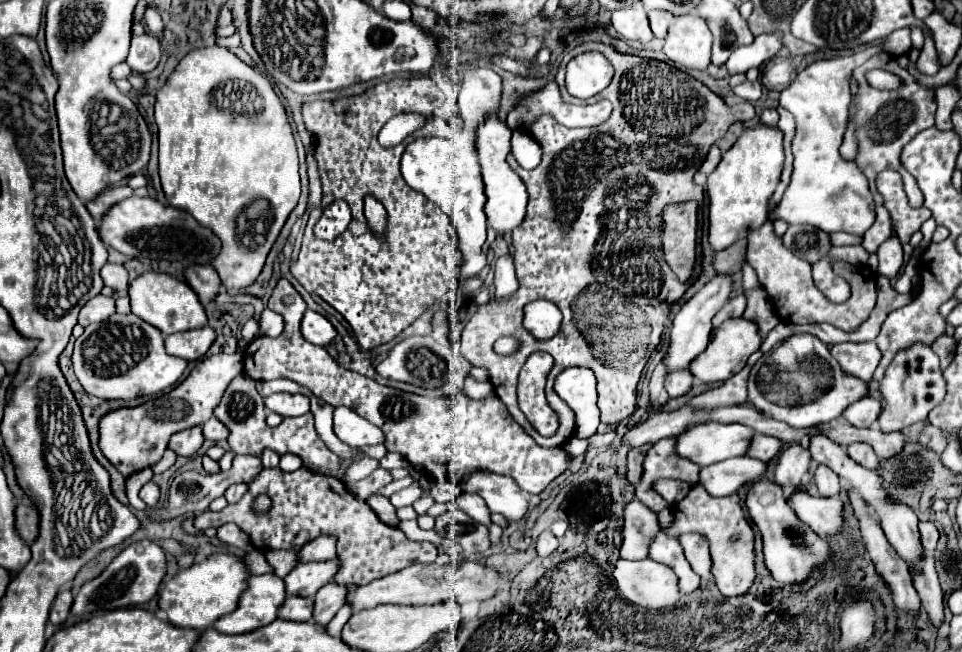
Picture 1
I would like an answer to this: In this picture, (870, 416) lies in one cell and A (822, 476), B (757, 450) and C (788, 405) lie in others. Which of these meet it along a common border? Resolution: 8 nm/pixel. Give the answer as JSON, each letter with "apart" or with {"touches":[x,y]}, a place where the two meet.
{"A":"apart","B":"apart","C":{"touches":[851,403]}}

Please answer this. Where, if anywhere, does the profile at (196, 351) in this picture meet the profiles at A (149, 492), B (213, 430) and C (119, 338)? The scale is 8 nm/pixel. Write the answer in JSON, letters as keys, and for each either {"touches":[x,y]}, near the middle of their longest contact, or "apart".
{"A":"apart","B":"apart","C":{"touches":[172,354]}}

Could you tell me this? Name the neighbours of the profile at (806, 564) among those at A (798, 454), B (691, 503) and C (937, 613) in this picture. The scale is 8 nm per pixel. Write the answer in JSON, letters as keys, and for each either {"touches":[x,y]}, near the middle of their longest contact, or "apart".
{"A":{"touches":[779,485]},"B":{"touches":[748,517]},"C":"apart"}

